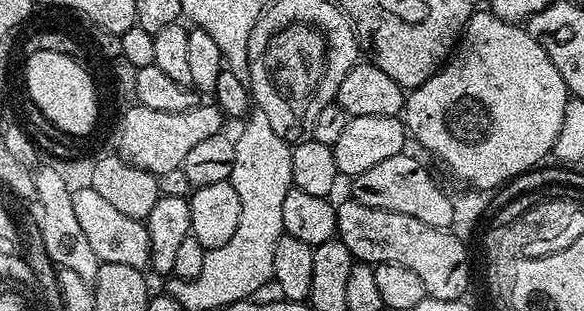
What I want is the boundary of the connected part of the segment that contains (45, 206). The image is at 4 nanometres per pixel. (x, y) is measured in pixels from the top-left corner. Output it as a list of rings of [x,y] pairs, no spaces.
[[[52,166],[35,167],[32,175],[36,196],[35,205],[40,205],[40,242],[44,245],[44,254],[53,262],[53,267],[72,271],[82,280],[94,284],[100,267],[100,257],[94,252],[90,240],[82,233],[82,224],[78,224],[78,216],[74,212],[72,199],[73,187]]]

